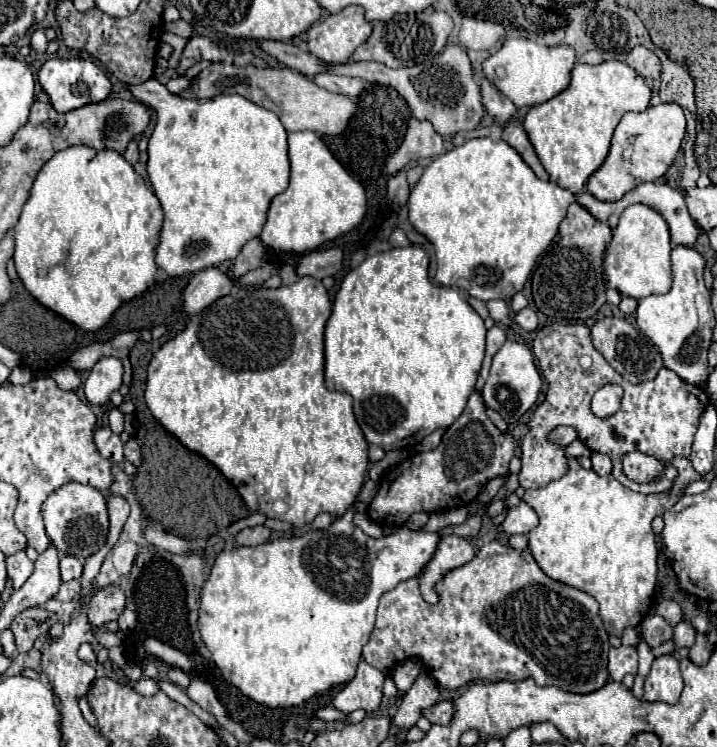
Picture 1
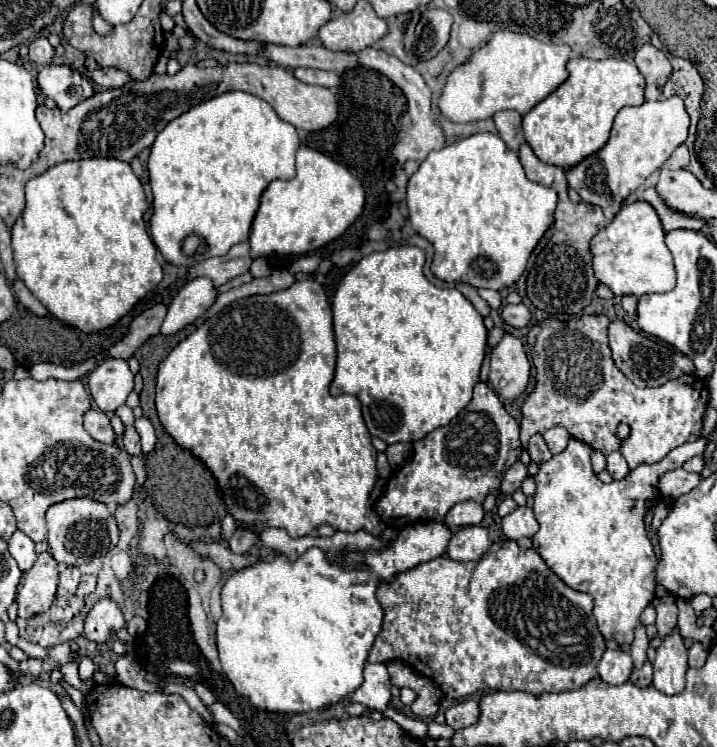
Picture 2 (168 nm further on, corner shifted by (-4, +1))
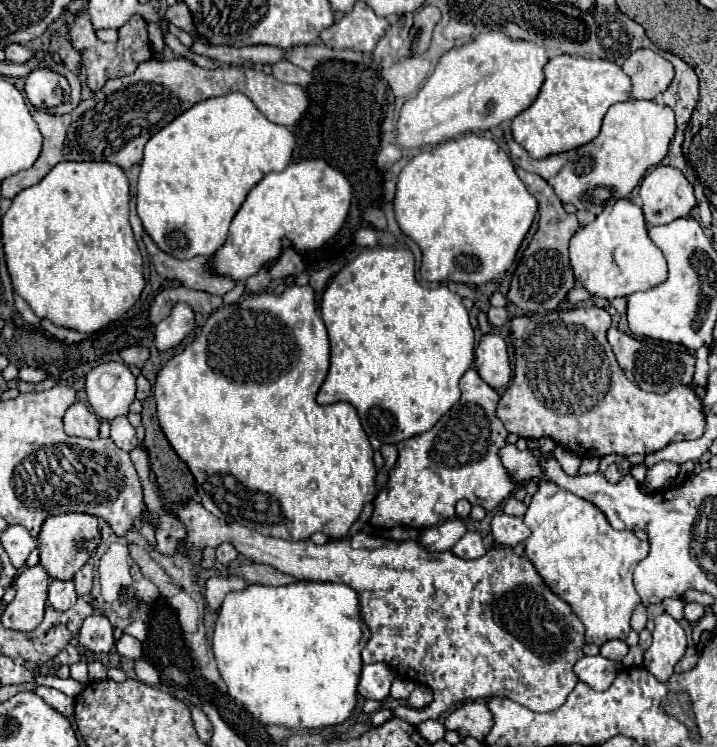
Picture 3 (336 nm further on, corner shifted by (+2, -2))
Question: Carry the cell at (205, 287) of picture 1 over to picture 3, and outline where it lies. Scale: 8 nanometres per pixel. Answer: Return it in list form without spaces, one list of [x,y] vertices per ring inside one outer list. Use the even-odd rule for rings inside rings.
[[[177,304],[173,312],[155,326],[155,348],[159,352],[175,348],[195,328],[195,314],[189,306]]]

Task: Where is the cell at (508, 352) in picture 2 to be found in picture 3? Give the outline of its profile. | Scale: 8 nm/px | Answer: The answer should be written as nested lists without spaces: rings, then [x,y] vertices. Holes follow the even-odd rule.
[[[481,334],[475,346],[475,368],[491,388],[503,388],[511,380],[507,344],[499,334]]]

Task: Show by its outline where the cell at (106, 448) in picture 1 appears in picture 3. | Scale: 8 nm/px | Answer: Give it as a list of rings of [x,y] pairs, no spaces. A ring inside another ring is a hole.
[[[73,402],[65,412],[63,428],[69,436],[97,438],[99,436],[99,418],[83,402]]]

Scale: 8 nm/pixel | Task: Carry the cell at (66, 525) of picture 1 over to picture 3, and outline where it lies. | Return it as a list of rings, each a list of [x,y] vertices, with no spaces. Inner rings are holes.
[[[57,514],[49,516],[43,522],[41,534],[39,534],[39,554],[41,554],[41,566],[45,572],[55,580],[71,580],[75,572],[91,558],[95,548],[101,542],[99,524],[95,516],[89,514]]]

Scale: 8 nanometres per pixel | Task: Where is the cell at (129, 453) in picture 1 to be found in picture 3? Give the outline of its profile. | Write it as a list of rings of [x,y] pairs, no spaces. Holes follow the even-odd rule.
[[[119,416],[111,422],[111,440],[117,444],[117,448],[131,452],[139,440],[135,436],[135,428],[129,424],[129,420],[125,416]]]

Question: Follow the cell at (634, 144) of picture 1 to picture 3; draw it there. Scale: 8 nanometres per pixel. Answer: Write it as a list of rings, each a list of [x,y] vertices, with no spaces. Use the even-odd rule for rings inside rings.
[[[627,100],[617,102],[607,110],[601,122],[601,132],[593,142],[569,152],[535,160],[509,134],[505,134],[505,140],[515,166],[545,178],[563,204],[571,202],[577,210],[587,210],[597,216],[607,202],[613,204],[621,198],[627,198],[643,174],[667,156],[673,134],[675,114],[671,108],[659,106],[651,100]]]

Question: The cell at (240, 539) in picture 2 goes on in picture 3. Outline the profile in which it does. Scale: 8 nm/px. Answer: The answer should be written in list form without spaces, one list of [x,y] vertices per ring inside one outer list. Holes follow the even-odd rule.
[[[221,544],[217,546],[217,560],[223,564],[223,566],[229,566],[235,558],[237,558],[237,550],[231,546],[231,544]]]

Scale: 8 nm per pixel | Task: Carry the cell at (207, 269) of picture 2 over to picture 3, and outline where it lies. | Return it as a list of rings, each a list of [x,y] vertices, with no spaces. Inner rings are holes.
[[[143,232],[143,244],[145,244],[145,250],[151,256],[151,262],[153,262],[155,270],[163,278],[175,278],[175,280],[179,280],[187,288],[205,290],[205,292],[217,294],[217,296],[227,294],[235,286],[233,280],[213,274],[205,266],[207,260],[203,256],[195,256],[193,260],[175,260],[173,256],[161,252],[157,248],[157,244],[153,244],[153,240],[145,232]]]

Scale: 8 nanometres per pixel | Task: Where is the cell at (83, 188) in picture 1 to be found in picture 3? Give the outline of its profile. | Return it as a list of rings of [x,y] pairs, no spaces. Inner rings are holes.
[[[59,162],[57,166],[53,166],[53,170],[39,184],[21,190],[13,198],[9,210],[3,214],[1,222],[3,222],[5,260],[7,260],[13,288],[15,288],[17,296],[21,296],[39,318],[45,318],[45,320],[53,322],[55,326],[71,328],[77,332],[97,332],[97,330],[105,328],[109,322],[119,320],[139,300],[139,296],[145,288],[143,256],[137,248],[137,242],[133,238],[133,230],[129,224],[129,180],[119,166],[115,166],[111,162]]]

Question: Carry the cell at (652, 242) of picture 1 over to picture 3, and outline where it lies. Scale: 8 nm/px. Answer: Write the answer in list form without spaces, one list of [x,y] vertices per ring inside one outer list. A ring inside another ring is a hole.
[[[617,200],[587,226],[581,226],[569,240],[569,264],[575,282],[589,294],[613,300],[637,290],[649,290],[667,278],[667,262],[661,250],[649,240],[643,210],[629,202]]]

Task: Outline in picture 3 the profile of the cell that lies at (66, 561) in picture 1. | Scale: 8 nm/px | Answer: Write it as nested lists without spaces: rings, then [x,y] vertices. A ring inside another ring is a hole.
[[[51,580],[49,582],[49,604],[57,610],[57,612],[65,612],[69,610],[75,600],[77,600],[77,594],[75,594],[75,586],[73,582],[61,582],[61,580]]]

